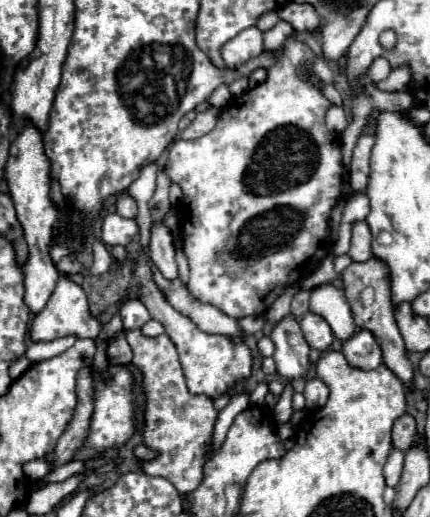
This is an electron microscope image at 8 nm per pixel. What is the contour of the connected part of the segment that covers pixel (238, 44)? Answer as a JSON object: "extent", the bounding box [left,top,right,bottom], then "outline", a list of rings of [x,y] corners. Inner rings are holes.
{"extent":[222,27,262,69],"outline":[[[250,27],[238,33],[222,47],[222,57],[226,61],[226,67],[230,69],[244,65],[246,61],[258,57],[260,53],[262,53],[262,31],[258,27]]]}

